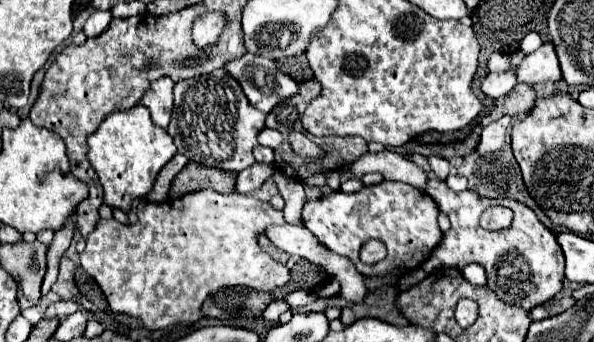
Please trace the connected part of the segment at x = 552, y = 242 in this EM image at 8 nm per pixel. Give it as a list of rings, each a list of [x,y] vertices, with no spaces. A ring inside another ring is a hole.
[[[429,179],[427,193],[433,197],[437,207],[445,211],[451,219],[451,229],[443,233],[443,239],[433,249],[431,257],[423,263],[423,269],[431,273],[439,267],[459,267],[463,269],[469,263],[481,263],[487,271],[489,289],[505,303],[517,305],[525,311],[553,299],[565,279],[565,259],[563,251],[559,251],[559,243],[555,235],[537,219],[537,215],[511,199],[487,199],[479,197],[475,191],[451,191],[445,181]],[[503,205],[513,211],[513,223],[501,231],[485,231],[479,225],[479,217],[487,207]]]

